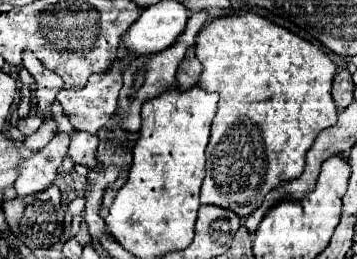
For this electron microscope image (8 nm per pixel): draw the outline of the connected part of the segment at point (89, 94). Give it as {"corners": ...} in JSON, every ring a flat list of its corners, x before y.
{"corners":[[117,67,89,77,83,89,59,91,57,99,63,105,73,129,97,133,117,109,117,95,123,85,123,75]]}

